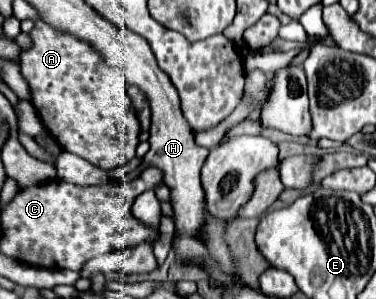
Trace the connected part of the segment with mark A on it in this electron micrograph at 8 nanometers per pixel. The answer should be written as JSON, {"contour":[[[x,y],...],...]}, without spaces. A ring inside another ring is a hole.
{"contour":[[[44,20],[36,22],[30,38],[32,48],[22,50],[20,68],[32,90],[32,106],[48,134],[64,152],[76,154],[98,168],[114,170],[128,164],[140,144],[140,120],[122,76],[104,64],[94,46],[56,30]]]}

